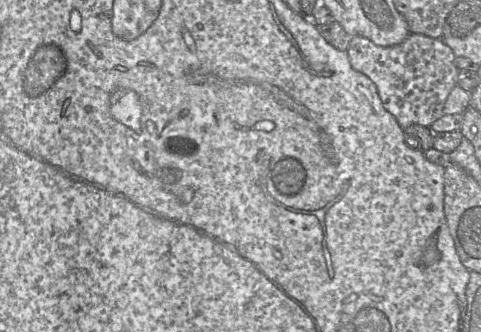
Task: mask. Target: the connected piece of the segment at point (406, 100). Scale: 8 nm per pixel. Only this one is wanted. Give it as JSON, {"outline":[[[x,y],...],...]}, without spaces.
{"outline":[[[410,33],[400,44],[382,47],[363,36],[354,36],[347,50],[351,66],[376,85],[383,107],[402,128],[413,124],[430,127],[444,114],[445,102],[457,85],[456,55],[441,38]]]}

